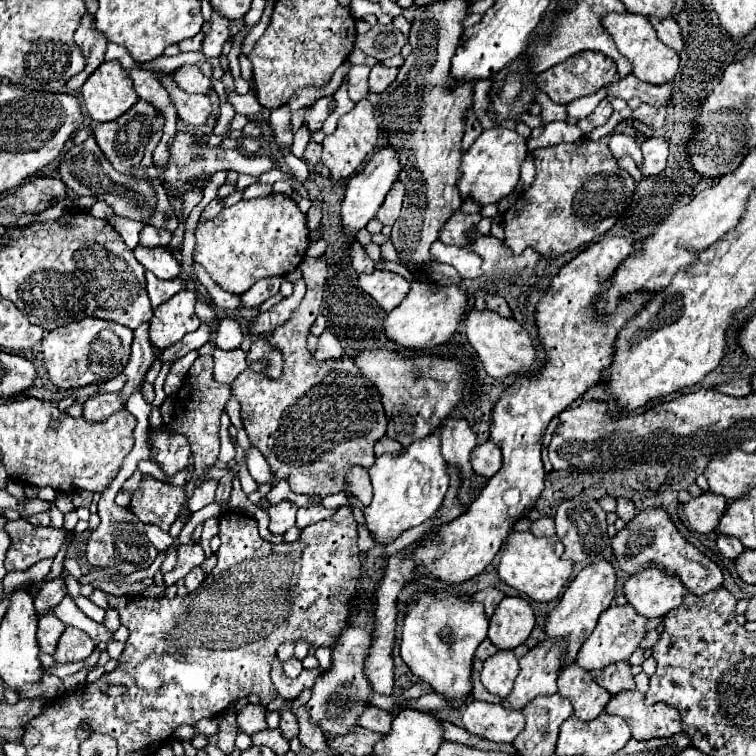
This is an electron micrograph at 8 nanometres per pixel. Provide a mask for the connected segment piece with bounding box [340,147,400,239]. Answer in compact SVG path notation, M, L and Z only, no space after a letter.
M386 147L382 151L376 151L374 157L366 163L366 167L360 173L356 173L354 177L350 177L350 181L346 183L346 195L344 195L342 213L340 213L342 233L346 239L356 239L358 231L364 229L370 219L376 217L386 193L390 191L392 183L398 179L398 173L400 173L400 161L398 161L394 149Z

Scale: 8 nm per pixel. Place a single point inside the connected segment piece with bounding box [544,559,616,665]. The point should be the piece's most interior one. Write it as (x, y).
(592, 591)

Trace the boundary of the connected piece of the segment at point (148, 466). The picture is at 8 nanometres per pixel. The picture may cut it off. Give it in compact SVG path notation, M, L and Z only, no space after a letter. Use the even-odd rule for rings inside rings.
M140 461L140 463L138 463L138 471L140 471L142 475L150 475L160 481L166 480L162 469L158 469L158 467L150 461Z

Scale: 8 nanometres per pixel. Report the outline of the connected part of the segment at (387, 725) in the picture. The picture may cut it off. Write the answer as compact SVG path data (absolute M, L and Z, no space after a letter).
M368 707L368 711L360 715L360 725L386 735L392 729L392 715L380 707Z

